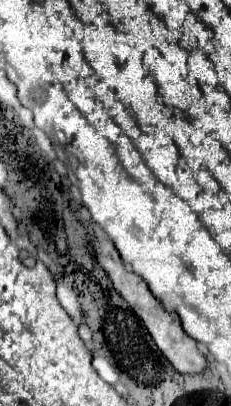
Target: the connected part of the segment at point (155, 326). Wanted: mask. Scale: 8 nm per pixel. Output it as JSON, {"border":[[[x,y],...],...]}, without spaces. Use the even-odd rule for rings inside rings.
{"border":[[[96,240],[94,248],[96,248],[96,258],[98,258],[100,266],[106,270],[106,274],[110,276],[114,288],[122,294],[122,298],[130,304],[130,308],[140,316],[142,324],[144,324],[146,330],[152,334],[156,346],[158,346],[160,352],[172,362],[172,366],[174,366],[180,374],[202,374],[202,372],[206,372],[208,362],[206,362],[204,354],[198,350],[196,342],[182,330],[182,324],[180,324],[180,318],[176,316],[176,312],[168,312],[168,310],[164,308],[164,304],[162,304],[158,298],[154,298],[154,294],[146,288],[144,280],[142,280],[140,276],[136,276],[134,272],[128,272],[128,270],[126,270],[126,264],[124,264],[124,260],[120,258],[120,254],[118,254],[118,250],[114,248],[112,242],[108,242],[108,240]]]}

